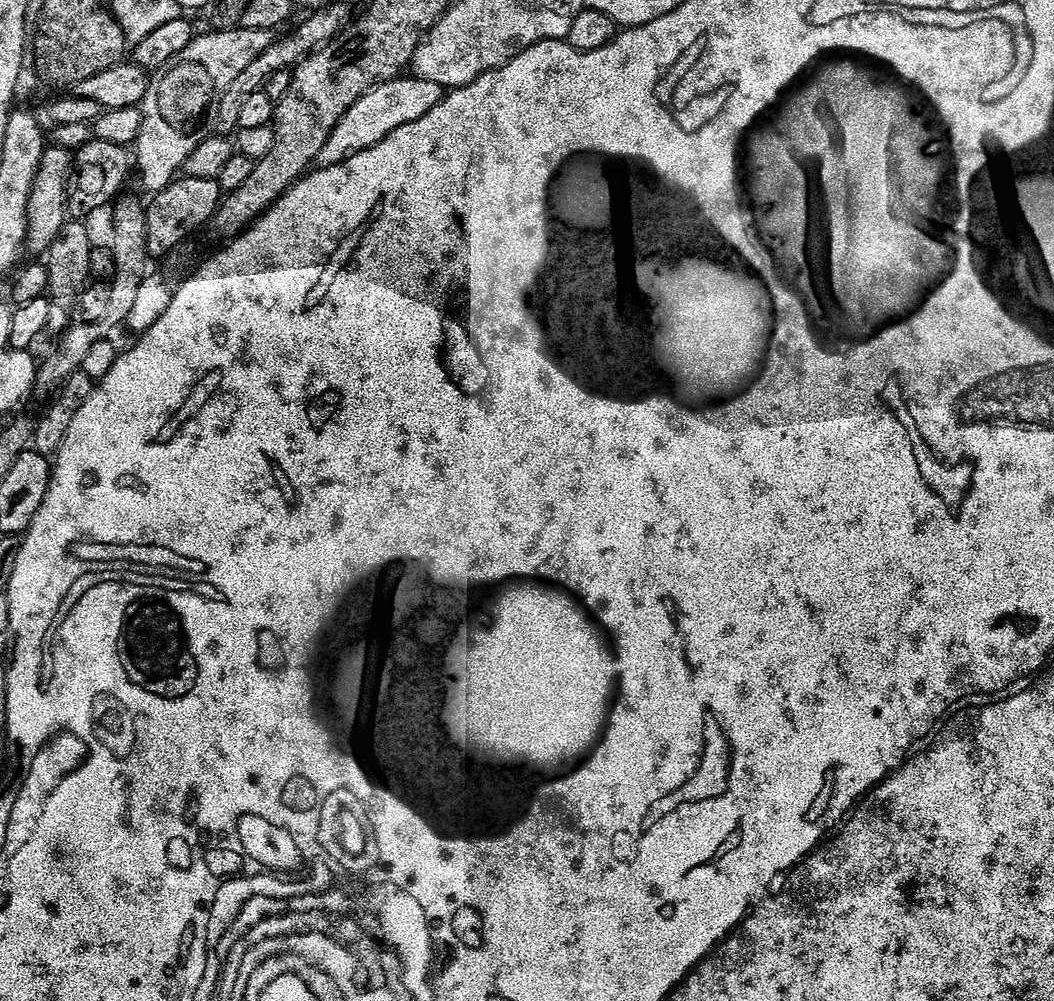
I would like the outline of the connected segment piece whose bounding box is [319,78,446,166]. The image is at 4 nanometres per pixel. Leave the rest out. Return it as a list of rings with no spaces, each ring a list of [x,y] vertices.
[[[397,78],[389,84],[380,84],[365,92],[364,97],[354,106],[350,106],[347,114],[340,119],[338,126],[330,134],[326,146],[322,146],[319,163],[324,166],[343,164],[348,157],[382,142],[398,126],[406,126],[410,122],[418,122],[422,114],[430,114],[434,106],[438,106],[446,95],[446,89],[438,86],[438,82],[426,82],[415,78]]]

